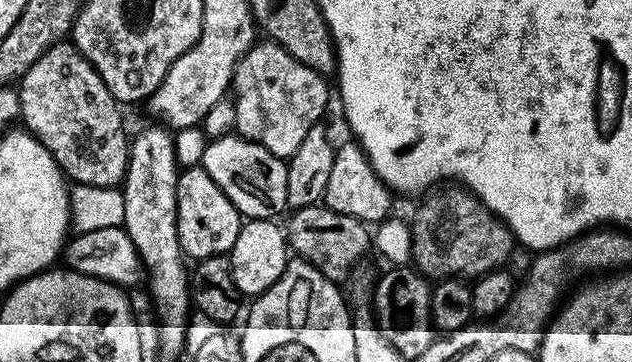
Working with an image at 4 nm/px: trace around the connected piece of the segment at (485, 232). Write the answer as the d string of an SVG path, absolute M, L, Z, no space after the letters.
M440 185L432 194L417 209L416 216L410 219L411 262L416 270L429 281L475 281L480 276L503 268L504 262L512 255L512 247L514 248L510 228L463 185Z

